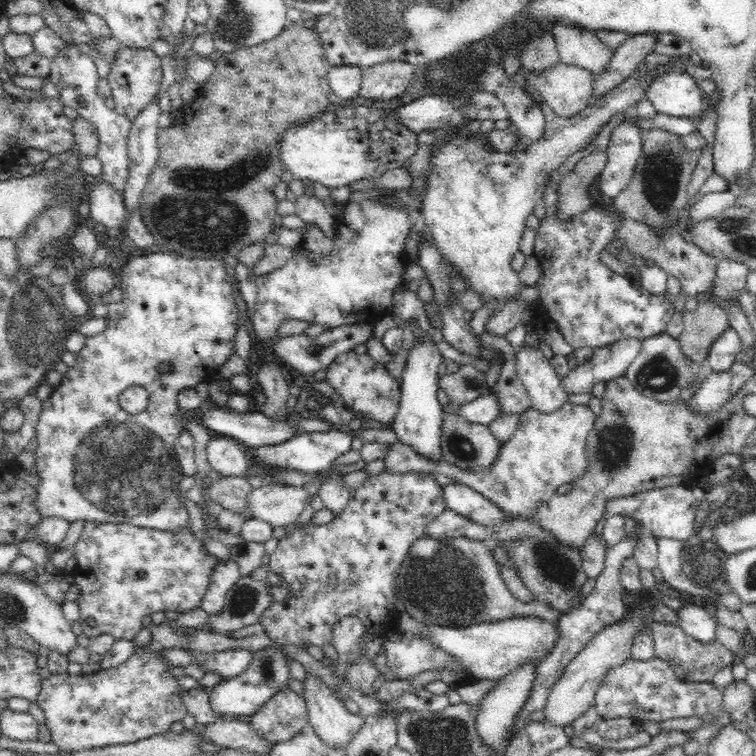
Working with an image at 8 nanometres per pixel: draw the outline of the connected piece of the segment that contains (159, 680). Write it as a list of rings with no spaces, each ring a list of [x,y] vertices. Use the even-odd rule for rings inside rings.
[[[151,643],[136,645],[128,660],[116,668],[100,669],[92,674],[51,674],[44,679],[36,702],[45,712],[45,724],[53,736],[52,742],[64,753],[82,752],[114,744],[130,744],[170,731],[170,726],[181,721],[189,712],[182,698],[183,689],[178,683],[179,678],[172,675],[170,668],[173,665],[168,663],[161,651],[161,648],[154,649]]]

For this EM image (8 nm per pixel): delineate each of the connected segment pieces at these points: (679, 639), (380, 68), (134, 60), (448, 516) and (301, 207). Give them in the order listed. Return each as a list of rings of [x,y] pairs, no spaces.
[[[651,621],[652,640],[654,641],[655,657],[669,664],[673,673],[686,682],[710,682],[717,672],[732,665],[732,652],[718,640],[714,642],[700,642],[688,636],[678,624],[666,624]]]
[[[387,60],[376,66],[361,67],[362,84],[358,95],[381,101],[400,97],[410,86],[417,68],[406,60]]]
[[[122,45],[114,51],[113,61],[106,78],[111,88],[111,96],[115,101],[113,108],[121,116],[134,120],[142,107],[159,92],[162,80],[160,57],[150,48],[128,48]]]
[[[444,510],[434,522],[426,528],[426,535],[432,535],[438,539],[446,539],[447,536],[466,536],[470,539],[484,541],[494,538],[494,531],[488,529],[488,525],[470,520],[468,517],[458,515],[452,510]]]
[[[298,196],[295,202],[295,214],[304,222],[314,222],[326,238],[334,238],[338,234],[336,218],[332,211],[322,204],[322,200],[313,196]]]

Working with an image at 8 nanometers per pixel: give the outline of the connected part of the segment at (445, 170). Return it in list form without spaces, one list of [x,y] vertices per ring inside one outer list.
[[[684,54],[671,56],[668,62],[651,69],[647,68],[644,74],[636,67],[627,79],[611,88],[611,91],[605,92],[599,99],[588,103],[584,110],[572,117],[558,117],[554,109],[546,101],[541,100],[540,105],[547,125],[544,138],[532,142],[525,153],[515,151],[514,154],[510,154],[491,150],[485,144],[488,133],[480,138],[471,138],[469,141],[464,141],[464,138],[466,135],[470,138],[472,133],[463,134],[461,137],[458,135],[457,139],[452,139],[435,153],[428,167],[431,175],[428,178],[423,177],[427,185],[427,193],[422,200],[426,230],[431,234],[433,243],[447,264],[455,270],[465,286],[479,296],[482,307],[492,299],[497,300],[499,305],[503,304],[506,299],[512,298],[521,290],[519,272],[512,267],[512,259],[516,252],[520,252],[520,240],[526,230],[526,218],[533,213],[532,208],[542,202],[547,178],[552,176],[552,172],[556,174],[556,169],[568,156],[592,142],[612,118],[632,113],[640,101],[646,99],[646,90],[652,84],[652,80],[658,78],[660,74],[674,72],[674,64],[693,68],[690,57]]]

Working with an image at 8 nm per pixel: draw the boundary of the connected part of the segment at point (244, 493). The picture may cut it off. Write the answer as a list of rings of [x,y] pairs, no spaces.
[[[243,476],[222,477],[219,481],[212,481],[208,493],[212,502],[221,504],[224,508],[236,512],[245,518],[251,518],[246,504],[253,488],[248,479]]]

